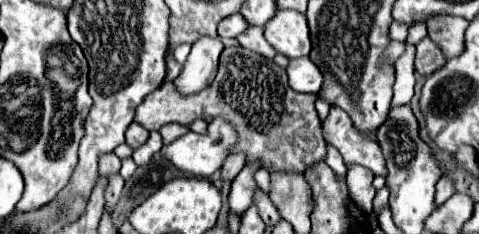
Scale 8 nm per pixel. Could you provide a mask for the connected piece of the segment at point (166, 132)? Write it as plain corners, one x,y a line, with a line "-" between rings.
165,124
165,126
161,126
157,132
161,134
163,144
169,144
169,142
173,142
175,138
179,138
181,134
187,134
187,132
191,132
191,130
189,130
187,126
181,126
181,124

